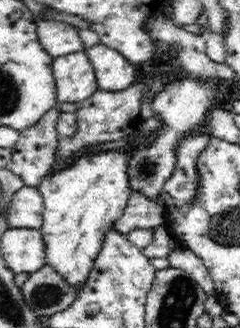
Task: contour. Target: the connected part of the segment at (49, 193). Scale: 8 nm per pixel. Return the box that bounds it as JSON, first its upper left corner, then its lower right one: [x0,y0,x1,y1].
[39,151,130,291]

